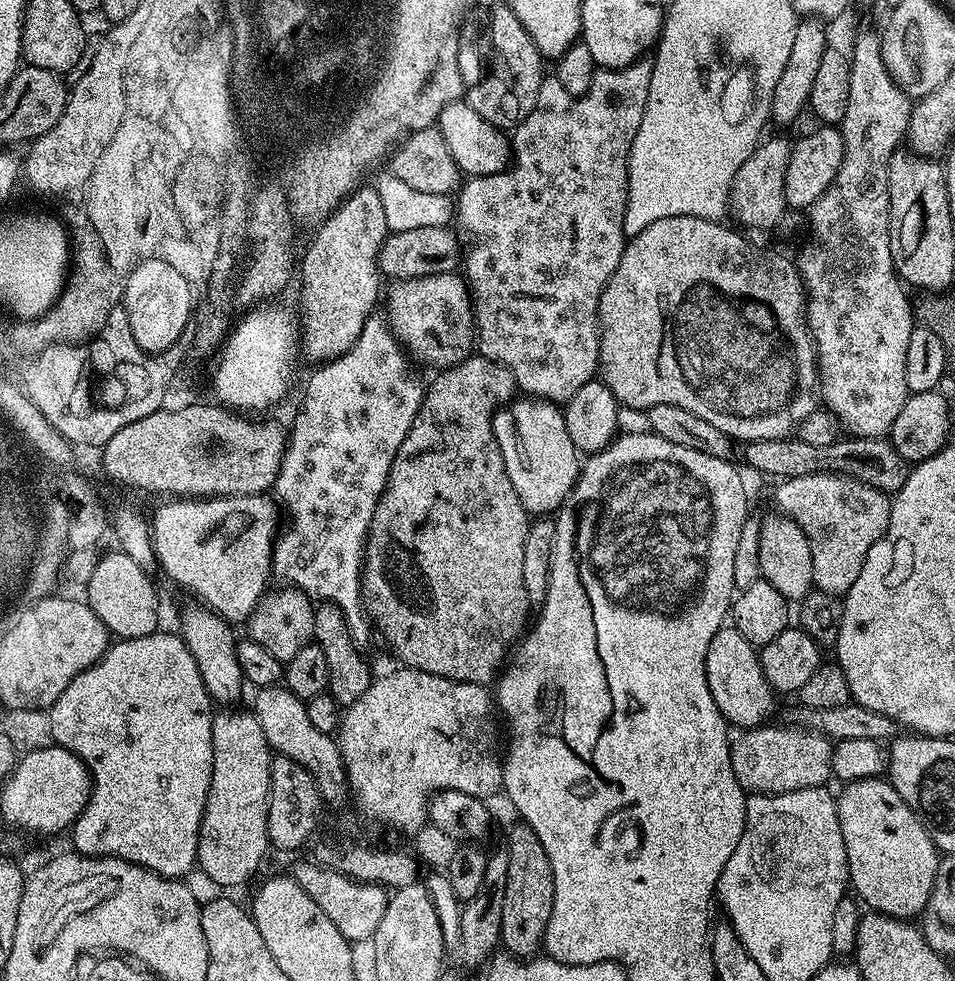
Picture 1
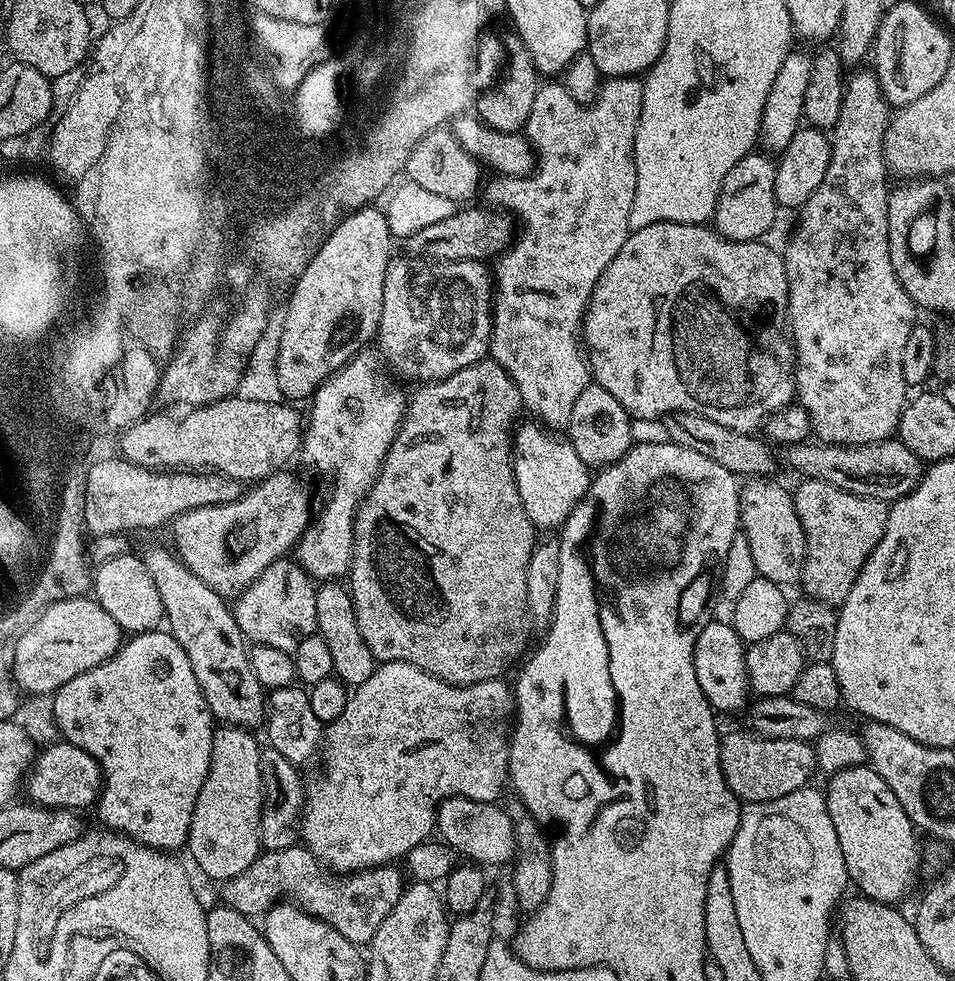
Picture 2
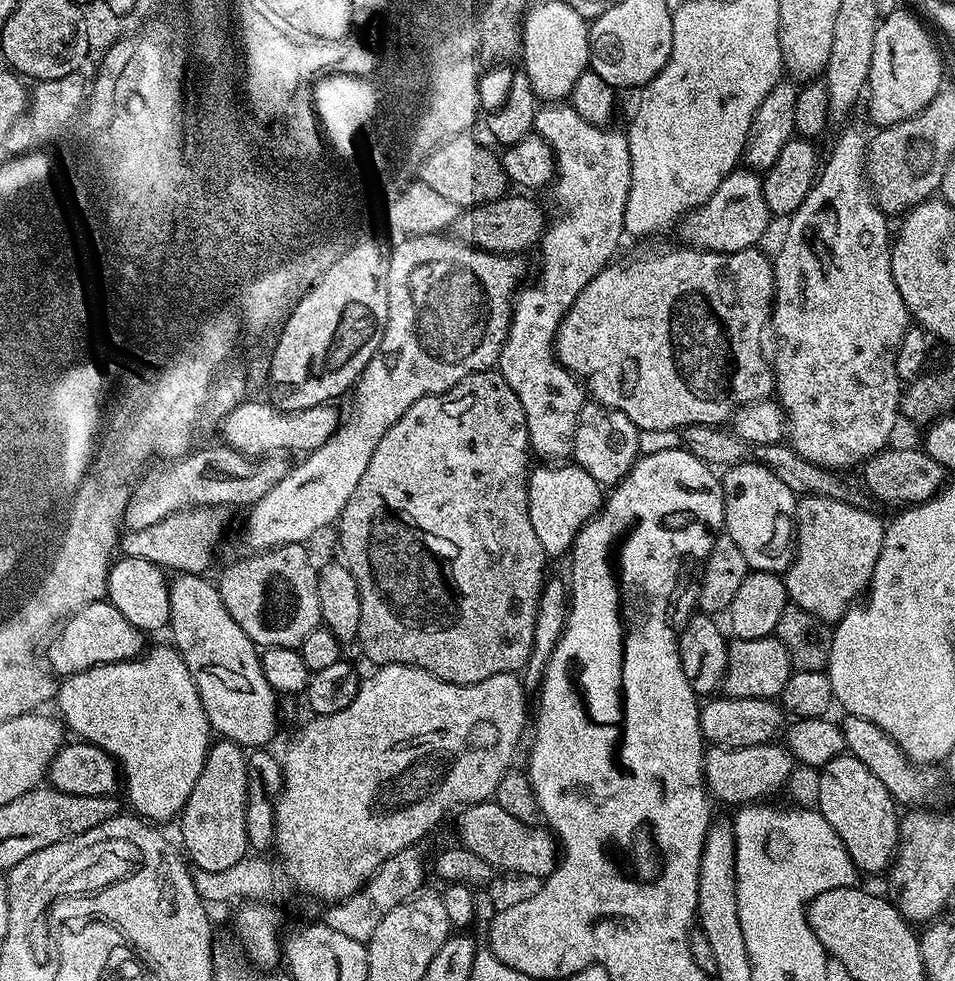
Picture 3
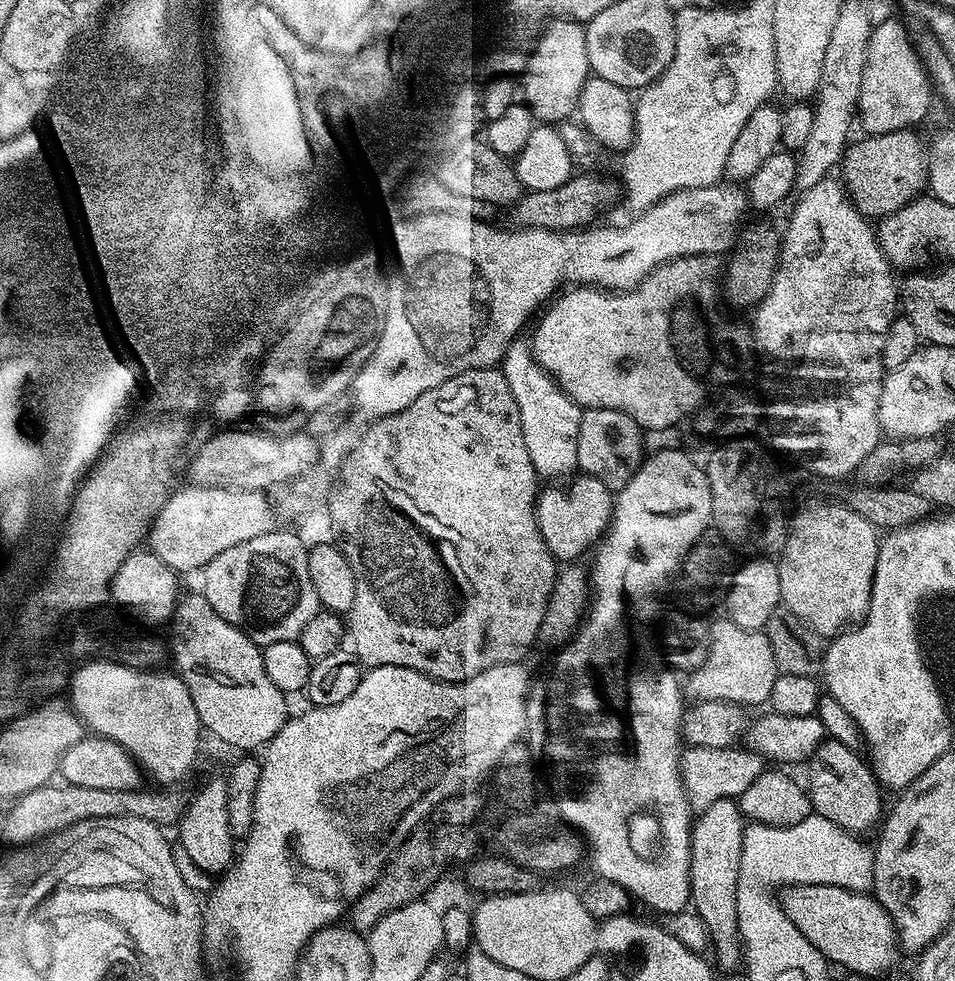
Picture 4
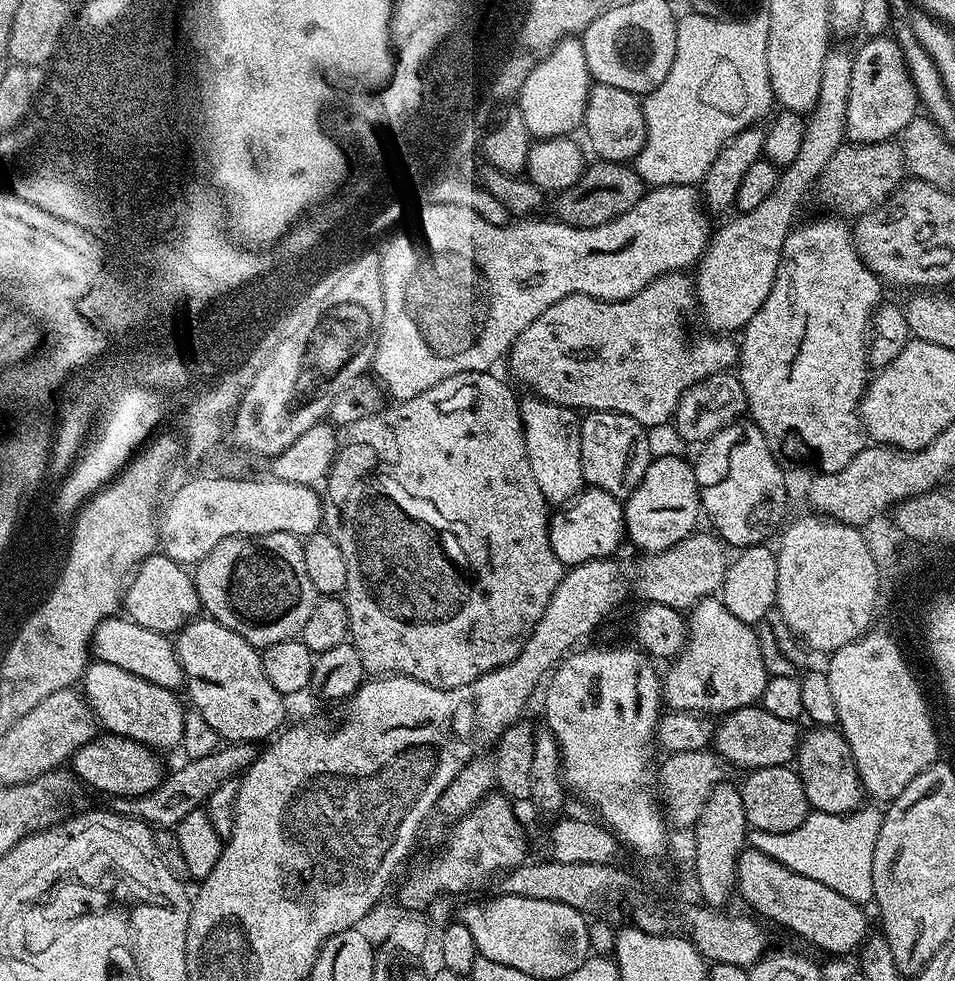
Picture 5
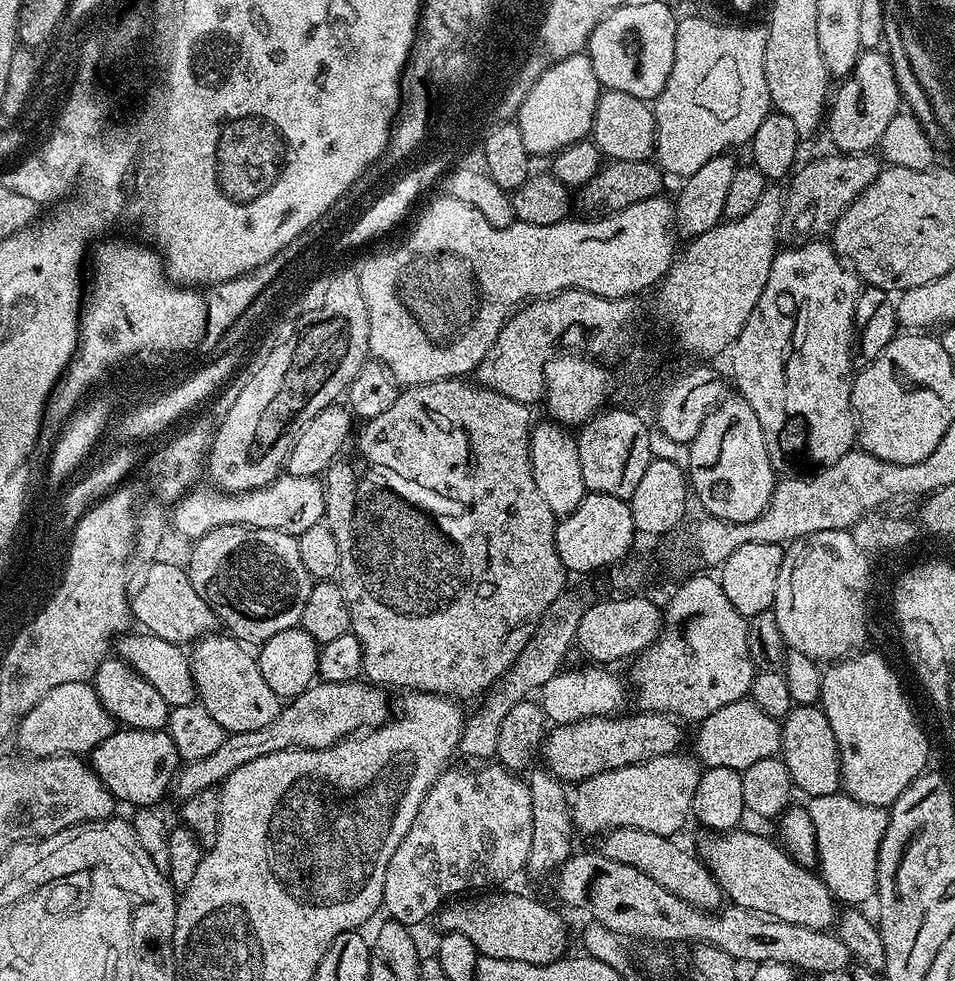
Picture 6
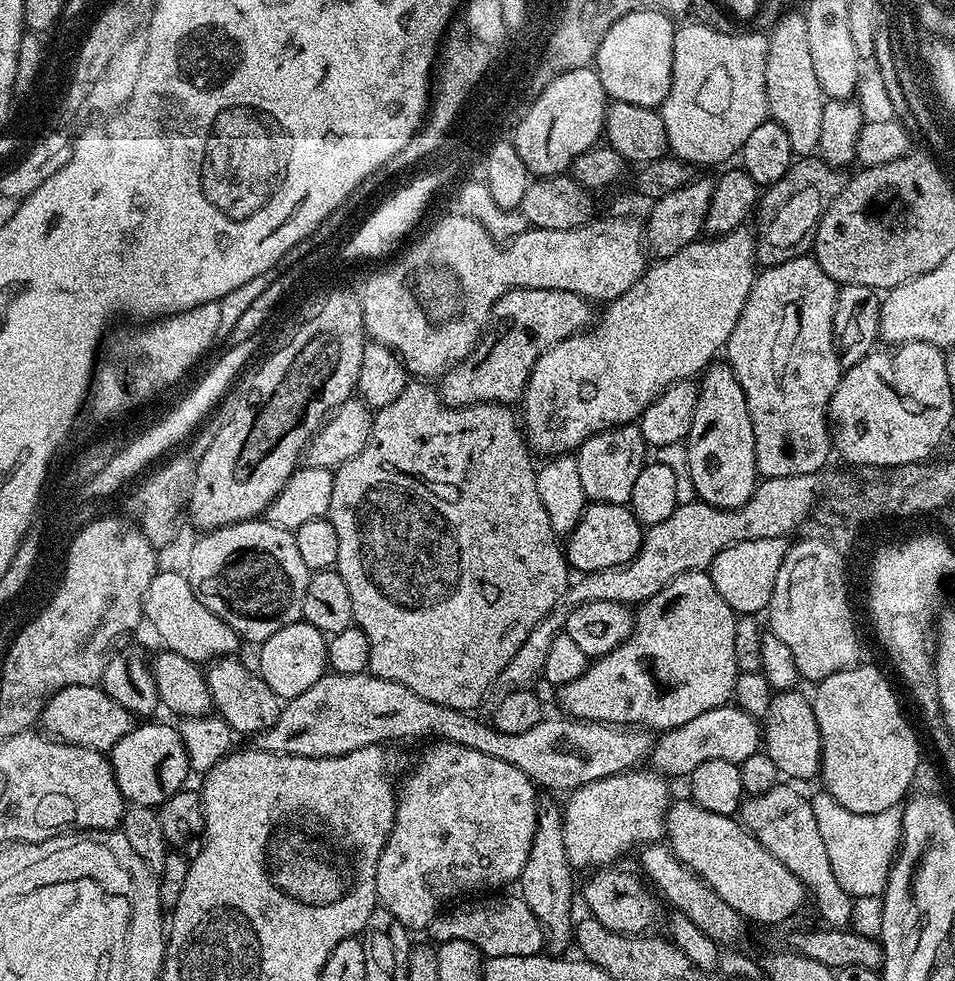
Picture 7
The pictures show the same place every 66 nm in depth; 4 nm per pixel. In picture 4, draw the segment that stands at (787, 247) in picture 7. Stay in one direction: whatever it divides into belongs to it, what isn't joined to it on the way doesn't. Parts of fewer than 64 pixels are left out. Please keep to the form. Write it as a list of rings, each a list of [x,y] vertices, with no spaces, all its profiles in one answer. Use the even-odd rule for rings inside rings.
[[[903,128],[894,130],[890,134],[878,134],[870,136],[861,135],[861,140],[853,139],[848,147],[844,149],[842,161],[842,183],[848,189],[848,196],[852,204],[862,215],[869,218],[883,218],[902,210],[911,200],[917,199],[925,191],[928,183],[928,153],[925,141],[920,141],[916,130]]]

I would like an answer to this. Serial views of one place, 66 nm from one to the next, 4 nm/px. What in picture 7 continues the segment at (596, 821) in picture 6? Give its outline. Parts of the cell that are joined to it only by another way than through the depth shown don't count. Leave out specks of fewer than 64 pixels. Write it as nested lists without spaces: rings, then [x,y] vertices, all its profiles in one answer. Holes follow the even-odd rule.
[[[655,770],[638,771],[604,776],[601,780],[573,789],[567,795],[566,806],[562,808],[563,837],[572,869],[599,870],[615,865],[615,860],[626,855],[632,847],[635,849],[659,841],[665,835],[666,809],[670,804],[669,781]]]

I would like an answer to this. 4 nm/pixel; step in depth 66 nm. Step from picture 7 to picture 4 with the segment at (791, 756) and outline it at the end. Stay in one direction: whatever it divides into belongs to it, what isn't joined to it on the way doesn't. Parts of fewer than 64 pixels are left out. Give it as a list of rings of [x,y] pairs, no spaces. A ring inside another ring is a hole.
[[[825,739],[806,768],[812,771],[812,777],[806,781],[806,791],[812,801],[815,815],[834,822],[842,830],[853,834],[865,834],[881,823],[886,812],[886,800],[880,797],[882,785],[872,771],[869,761],[857,749],[842,746],[842,742]],[[864,759],[864,760],[863,760]]]

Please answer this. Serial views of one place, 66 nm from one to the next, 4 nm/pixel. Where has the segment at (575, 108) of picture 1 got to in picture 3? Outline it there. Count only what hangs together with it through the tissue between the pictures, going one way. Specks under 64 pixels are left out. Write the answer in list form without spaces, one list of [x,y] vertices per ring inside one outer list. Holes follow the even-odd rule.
[[[548,102],[536,109],[535,131],[552,147],[556,154],[556,175],[550,193],[556,199],[556,208],[561,216],[545,227],[538,243],[540,250],[540,273],[536,281],[527,288],[521,287],[514,297],[512,321],[508,324],[508,333],[500,351],[498,371],[506,378],[510,390],[518,394],[522,410],[526,414],[528,442],[533,453],[541,456],[544,462],[564,462],[571,457],[574,450],[574,434],[578,414],[586,403],[586,389],[569,368],[564,368],[556,356],[554,347],[556,331],[560,319],[570,310],[578,294],[604,268],[608,267],[620,239],[625,239],[624,215],[626,198],[630,194],[630,150],[628,138],[623,131],[616,128],[604,128],[603,123],[582,118],[568,102]]]

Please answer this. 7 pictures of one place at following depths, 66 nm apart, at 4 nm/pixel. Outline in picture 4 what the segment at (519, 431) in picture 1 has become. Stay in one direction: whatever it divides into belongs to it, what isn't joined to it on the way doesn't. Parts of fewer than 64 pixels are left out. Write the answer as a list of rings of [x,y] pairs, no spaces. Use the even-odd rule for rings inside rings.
[[[583,474],[577,475],[572,482],[568,489],[548,486],[536,498],[538,530],[550,554],[560,562],[576,562],[581,559],[579,556],[583,552],[591,553],[603,540],[604,533],[608,531],[608,523],[612,521],[613,489],[598,482],[598,478]]]

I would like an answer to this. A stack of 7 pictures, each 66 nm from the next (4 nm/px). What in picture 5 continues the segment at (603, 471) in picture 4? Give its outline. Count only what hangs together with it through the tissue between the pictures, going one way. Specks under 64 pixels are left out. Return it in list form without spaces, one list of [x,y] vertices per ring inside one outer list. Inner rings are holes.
[[[588,412],[581,419],[580,433],[585,485],[606,490],[606,494],[627,498],[640,485],[654,459],[648,441],[648,429],[626,414]]]

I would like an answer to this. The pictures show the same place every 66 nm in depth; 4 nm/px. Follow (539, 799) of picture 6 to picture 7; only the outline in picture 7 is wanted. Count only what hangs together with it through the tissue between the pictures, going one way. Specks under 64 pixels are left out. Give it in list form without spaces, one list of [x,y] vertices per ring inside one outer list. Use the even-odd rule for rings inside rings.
[[[541,807],[536,818],[536,833],[530,846],[530,854],[526,858],[526,866],[522,866],[522,874],[518,881],[518,895],[530,906],[530,914],[538,918],[540,928],[544,931],[544,942],[547,951],[552,954],[564,954],[574,940],[574,919],[572,920],[572,875],[574,870],[568,864],[565,839],[563,837],[563,815],[552,808]]]

